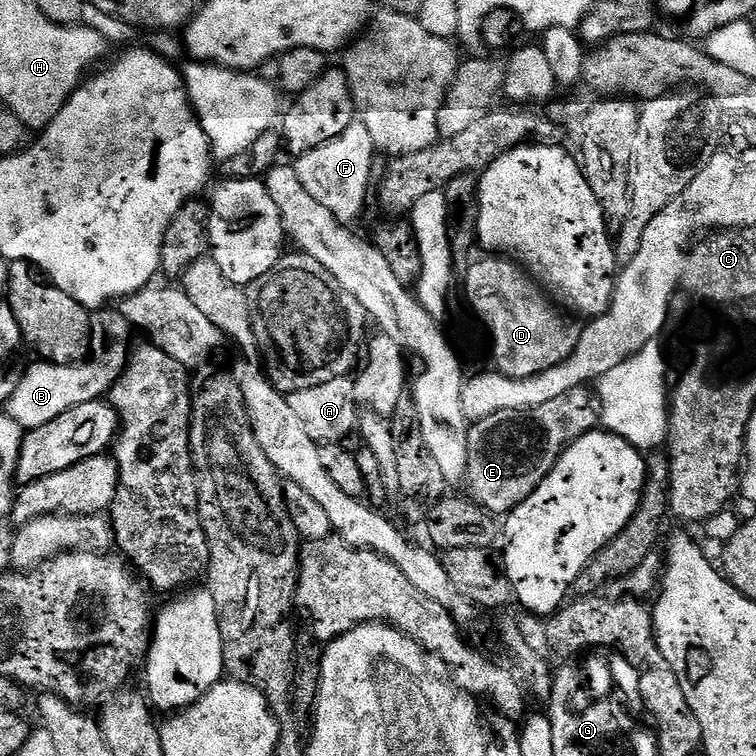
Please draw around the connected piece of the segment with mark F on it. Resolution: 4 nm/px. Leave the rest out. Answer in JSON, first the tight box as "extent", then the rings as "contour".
{"extent":[294,122,377,222],"contour":[[[354,122],[338,138],[310,150],[295,161],[294,167],[302,186],[310,190],[310,198],[322,202],[330,214],[341,222],[352,222],[360,216],[364,199],[368,196],[368,183],[372,180],[372,156],[377,155],[370,130],[359,122]]]}

